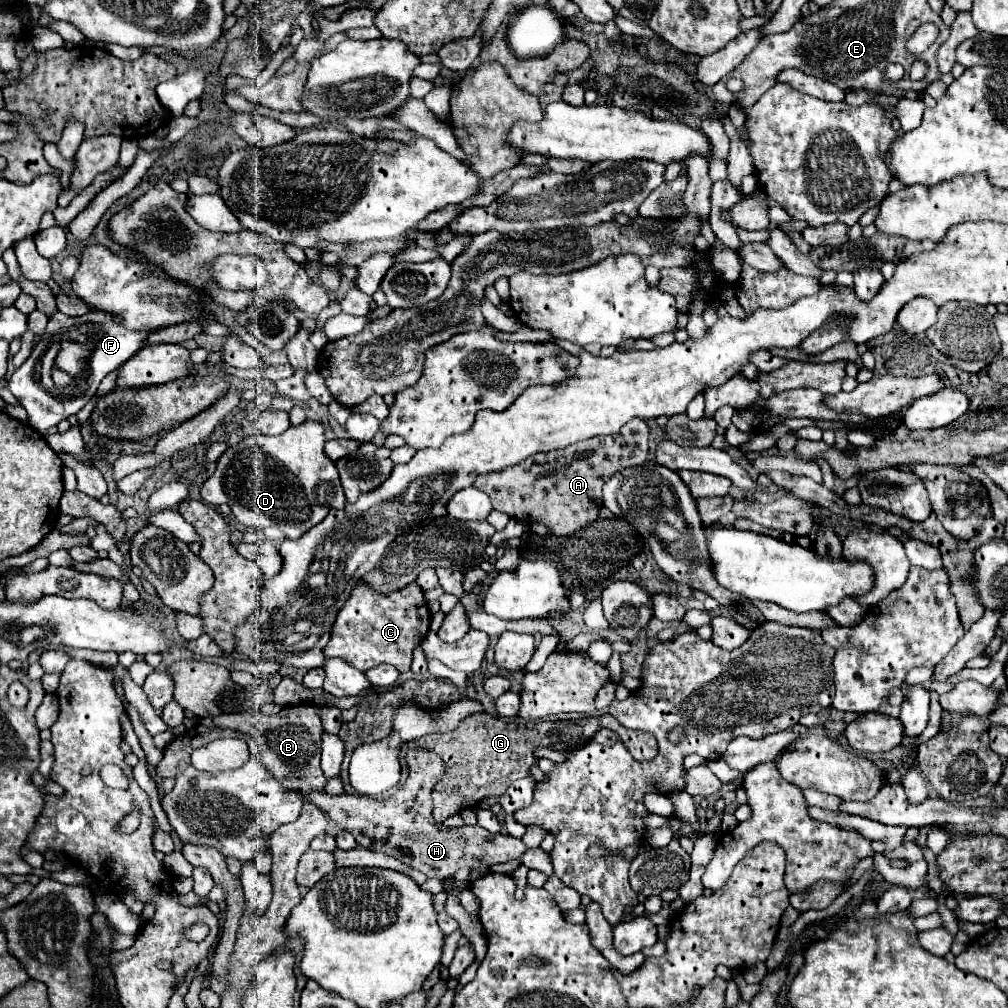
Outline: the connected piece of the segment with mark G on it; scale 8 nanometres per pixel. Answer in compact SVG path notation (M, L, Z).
M484 712L468 716L454 732L448 732L446 736L434 736L434 752L446 764L446 774L434 788L434 820L444 822L448 816L454 816L464 808L474 808L488 796L500 796L514 780L528 776L528 768L536 764L536 760L532 760L532 746L548 746L568 752L586 744L588 738L592 738L592 734L600 728L615 731L638 761L649 761L658 754L658 744L652 734L627 729L610 714L534 724L522 720L504 720Z

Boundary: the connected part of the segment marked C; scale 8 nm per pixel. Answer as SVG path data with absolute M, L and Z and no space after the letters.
M358 582L338 612L330 642L324 648L326 658L346 658L350 666L366 672L378 664L392 664L400 672L408 672L412 664L412 650L424 640L430 630L430 612L422 590L410 584L398 592L380 594L368 584Z

